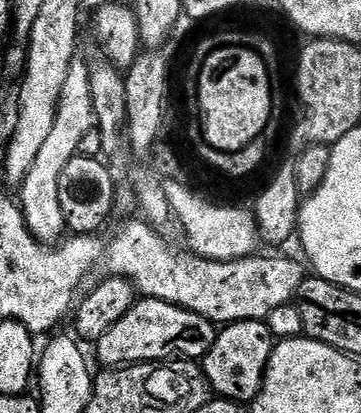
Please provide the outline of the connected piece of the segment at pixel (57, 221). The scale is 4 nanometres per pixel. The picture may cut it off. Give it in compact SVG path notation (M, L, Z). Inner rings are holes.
M78 58L75 59L74 64L68 70L68 76L64 78L64 86L60 86L60 98L56 106L56 118L52 122L52 131L48 133L47 140L40 145L40 151L36 154L32 167L28 169L28 174L24 174L21 185L16 192L16 199L22 213L26 216L28 230L39 242L47 246L59 243L68 232L64 210L60 207L60 173L64 170L64 166L68 166L70 159L78 155L80 138L84 138L84 134L95 131L96 128L87 65L85 59L82 61L82 58Z

